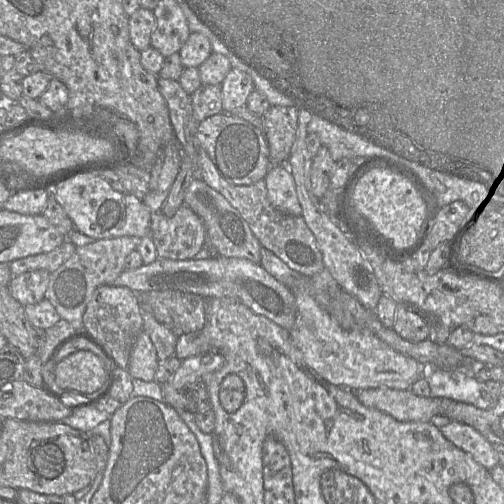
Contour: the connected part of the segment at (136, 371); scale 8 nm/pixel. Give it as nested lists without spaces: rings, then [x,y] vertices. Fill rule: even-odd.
[[[141,331],[132,347],[127,370],[133,378],[150,382],[155,379],[159,360],[153,342],[145,331]]]

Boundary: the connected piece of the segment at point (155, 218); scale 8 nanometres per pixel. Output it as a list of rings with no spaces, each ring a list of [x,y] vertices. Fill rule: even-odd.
[[[183,204],[172,217],[166,217],[162,212],[152,213],[150,236],[152,237],[158,258],[172,260],[194,259],[195,255],[206,245],[206,230],[202,219],[186,204]]]

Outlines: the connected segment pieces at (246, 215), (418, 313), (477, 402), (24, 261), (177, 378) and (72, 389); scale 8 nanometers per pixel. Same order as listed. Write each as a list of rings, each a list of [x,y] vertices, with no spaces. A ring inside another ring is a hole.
[[[199,147],[198,163],[201,179],[222,194],[238,210],[264,248],[273,252],[292,270],[308,277],[320,273],[325,268],[316,238],[302,215],[293,216],[274,208],[268,200],[264,179],[251,185],[233,185],[221,176],[207,152]]]
[[[397,303],[392,329],[411,342],[422,342],[429,336],[429,321],[426,314],[410,303]]]
[[[423,366],[423,377],[429,384],[433,398],[447,398],[482,410],[494,406],[482,398],[480,383],[472,375],[470,366],[454,369]]]
[[[66,239],[62,245],[51,252],[13,260],[9,263],[10,271],[13,277],[28,271],[37,270],[45,270],[52,273],[75,253],[76,248],[73,242]]]
[[[218,352],[191,356],[182,360],[180,367],[167,383],[176,390],[183,390],[186,386],[219,370],[224,364],[225,358]]]
[[[84,338],[67,343],[61,353],[71,348],[76,352],[64,358],[54,370],[55,385],[73,396],[88,396],[104,387],[105,372],[99,349]]]

